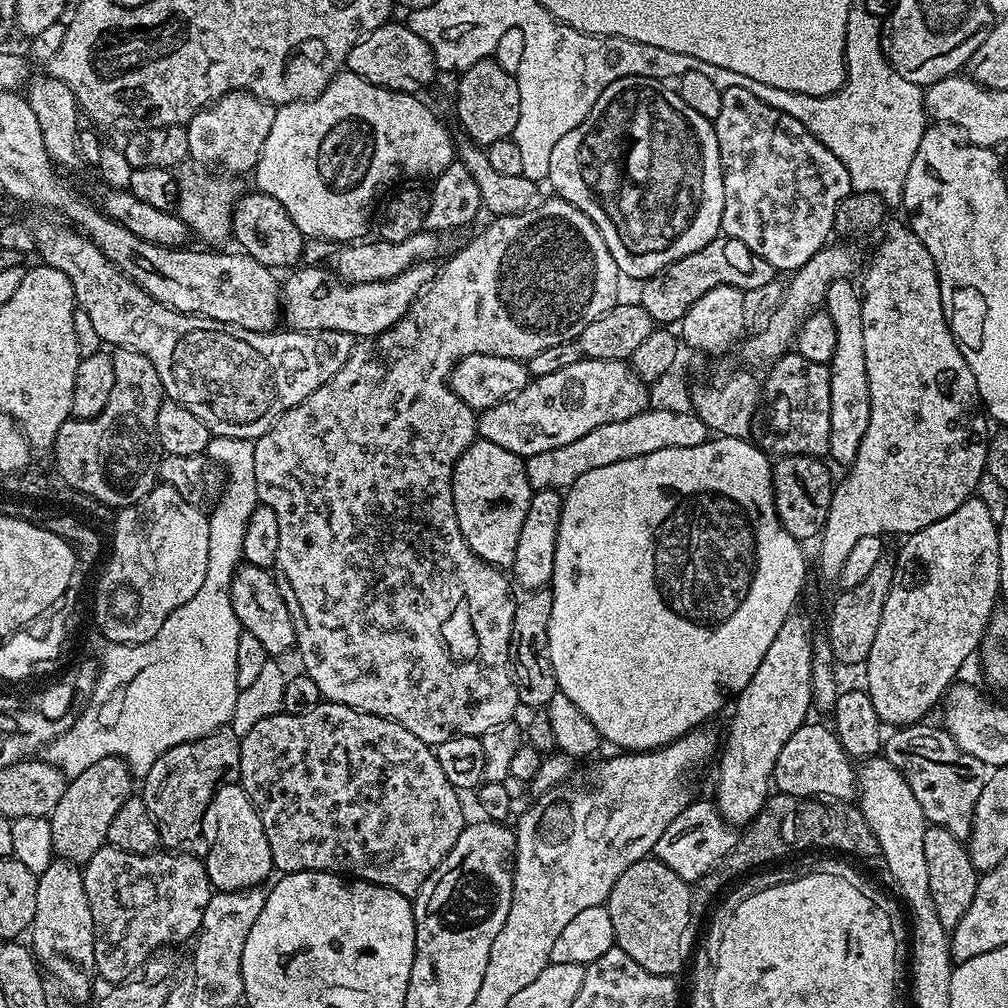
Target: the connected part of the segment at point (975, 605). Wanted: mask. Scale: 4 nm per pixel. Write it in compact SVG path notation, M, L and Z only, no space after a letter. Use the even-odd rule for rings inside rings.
M970 498L962 506L958 506L958 510L954 510L954 514L950 514L946 518L942 518L938 522L934 522L930 526L926 526L922 530L911 533L907 537L908 540L900 548L900 553L894 559L894 571L892 573L892 585L888 591L886 598L886 606L882 606L882 622L878 622L878 634L874 634L874 646L870 646L870 654L862 665L864 676L868 679L866 691L870 702L874 702L874 710L878 714L881 725L884 726L907 726L910 724L921 723L925 719L924 716L936 703L938 705L945 699L945 693L948 691L956 676L963 666L964 660L973 659L974 653L979 649L981 640L984 639L984 631L988 629L988 622L992 619L997 611L996 596L1001 595L1000 591L1000 559L998 558L998 538L1000 530L998 527L997 517L992 516L992 512L988 509L988 504L984 500L976 500Z

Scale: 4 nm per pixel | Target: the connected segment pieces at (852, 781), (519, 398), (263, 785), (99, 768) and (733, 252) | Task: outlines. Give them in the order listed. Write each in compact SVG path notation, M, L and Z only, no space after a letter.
M806 722L801 728L794 730L794 734L790 734L790 742L782 746L782 754L778 754L778 762L772 771L775 791L777 788L788 796L804 796L800 798L851 801L858 788L857 769L841 746L835 731L831 727L823 728L820 724L812 723Z
M581 358L554 374L535 377L520 391L481 411L479 435L523 458L566 447L598 426L629 417L628 376L630 368L623 360Z
M320 702L307 711L275 714L257 722L240 740L238 783L252 799L252 805L260 811L262 826L270 842L273 865L284 874L335 872L348 878L364 880L367 884L381 884L384 888L393 888L394 891L401 892L409 898L415 897L431 872L446 858L447 852L455 845L466 827L466 819L464 820L466 808L460 802L460 792L446 778L446 774L442 774L442 766L438 766L435 751L431 747L427 748L424 742L421 737L406 730L397 720L387 720L384 716L366 714L345 704L331 702Z
M117 756L94 762L94 766L86 766L82 774L71 777L65 783L62 798L58 798L58 806L54 806L50 817L53 853L69 864L88 864L96 851L105 847L114 814L133 795L132 783L134 777L128 763Z
M709 239L698 250L686 254L681 260L675 260L673 264L667 264L662 271L649 276L639 285L638 303L657 325L675 325L686 310L690 310L690 306L694 306L694 302L698 302L698 298L710 290L720 286L747 289L747 284L752 280L754 263L751 250L727 239L719 239Z

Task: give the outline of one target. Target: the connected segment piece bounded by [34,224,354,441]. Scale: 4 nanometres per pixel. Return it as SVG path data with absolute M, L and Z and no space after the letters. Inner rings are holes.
M44 224L40 229L35 229L36 252L41 256L39 259L54 270L62 270L62 274L70 278L79 311L90 318L94 330L98 330L98 338L105 345L113 344L113 349L129 348L131 352L148 358L154 370L158 370L165 397L175 404L186 406L194 418L202 418L212 436L255 441L257 436L272 428L272 423L284 413L285 408L297 408L320 387L329 383L353 351L352 338L345 332L323 329L319 334L308 330L291 330L279 335L274 330L251 332L205 316L187 316L184 312L175 312L173 308L167 308L165 304L147 296L133 280L129 280L104 257L99 246L83 231L67 227L60 229L56 224Z

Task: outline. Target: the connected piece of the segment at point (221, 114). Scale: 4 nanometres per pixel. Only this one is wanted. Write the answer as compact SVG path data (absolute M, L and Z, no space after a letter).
M228 92L188 121L188 155L200 164L221 164L228 172L251 173L260 160L275 118L276 108L266 101L248 92Z

